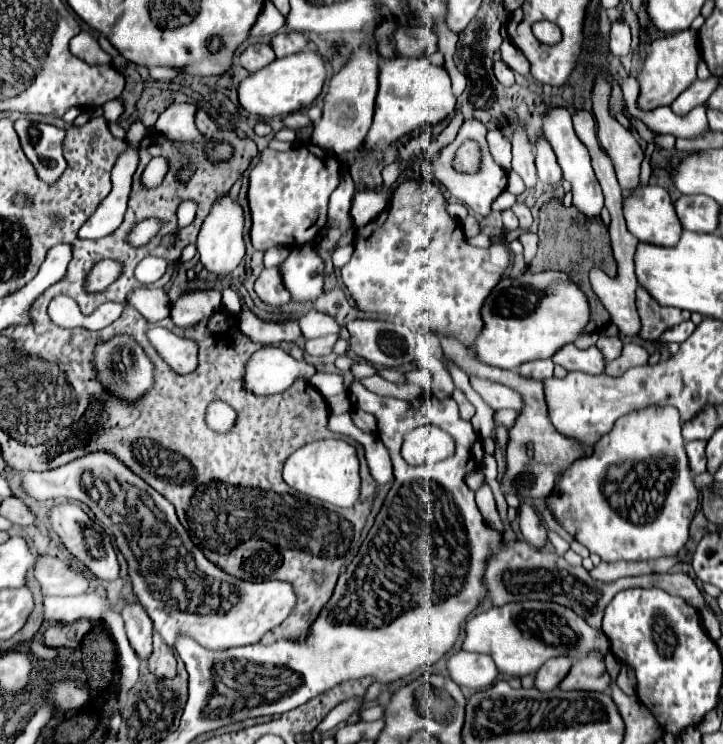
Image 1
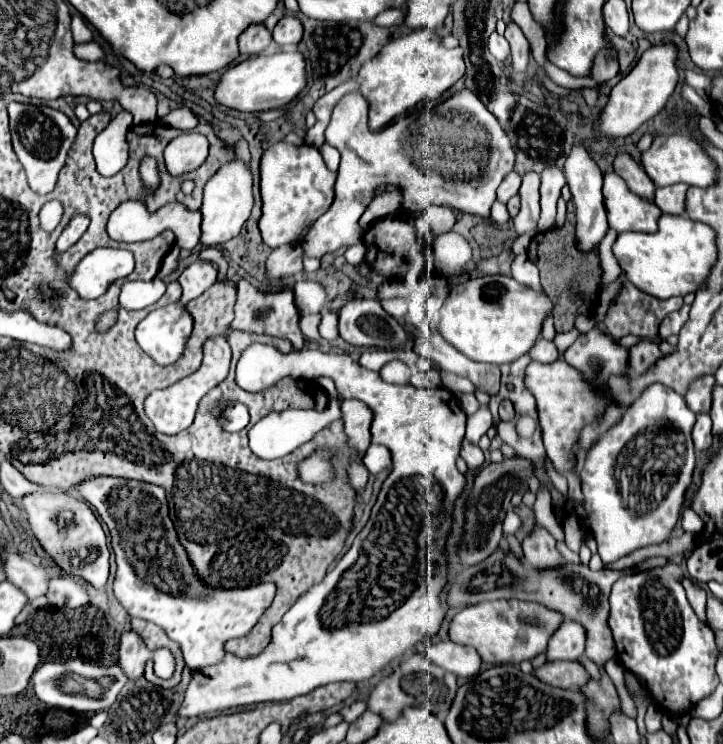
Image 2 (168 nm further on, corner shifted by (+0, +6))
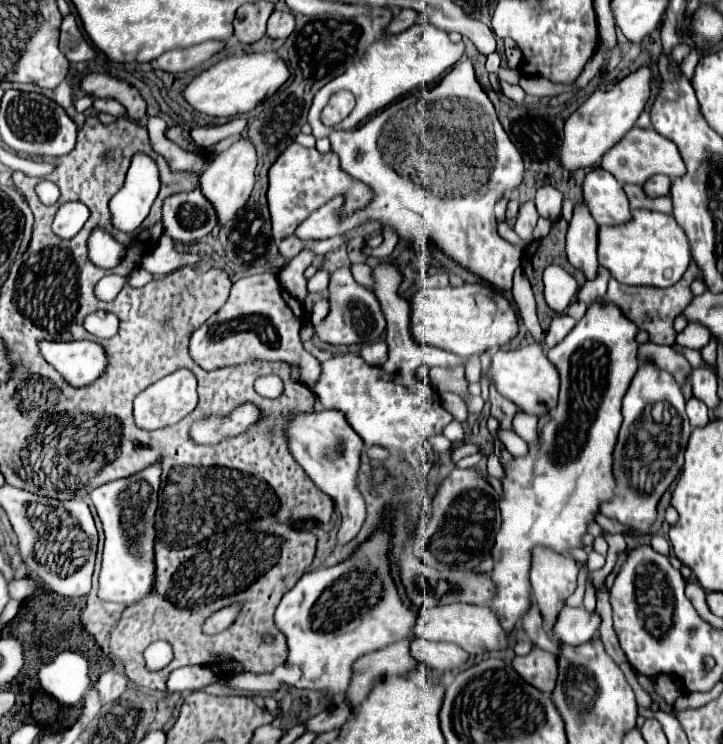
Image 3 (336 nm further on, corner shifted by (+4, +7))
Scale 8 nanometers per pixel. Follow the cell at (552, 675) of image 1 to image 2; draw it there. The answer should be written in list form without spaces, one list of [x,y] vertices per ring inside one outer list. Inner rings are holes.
[[[564,619],[552,639],[548,641],[548,661],[576,661],[584,653],[584,643],[586,643],[586,631],[580,627],[580,623]]]

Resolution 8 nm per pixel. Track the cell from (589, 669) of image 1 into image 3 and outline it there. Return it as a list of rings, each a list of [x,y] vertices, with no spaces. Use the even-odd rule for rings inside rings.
[[[534,646],[528,656],[516,656],[512,660],[512,666],[526,682],[536,686],[538,690],[544,690],[544,694],[550,694],[554,690],[558,678],[558,658],[554,654]]]

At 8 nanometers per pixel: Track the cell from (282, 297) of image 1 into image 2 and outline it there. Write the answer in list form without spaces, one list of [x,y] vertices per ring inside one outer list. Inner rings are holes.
[[[282,245],[272,251],[272,255],[266,261],[266,273],[268,277],[288,277],[300,271],[300,245]]]

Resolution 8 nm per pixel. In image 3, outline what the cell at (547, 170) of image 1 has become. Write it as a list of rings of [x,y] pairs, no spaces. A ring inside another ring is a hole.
[[[548,184],[540,186],[536,190],[536,198],[534,198],[538,214],[556,222],[560,218],[560,210],[562,210],[562,198],[564,196],[554,186],[548,186]]]

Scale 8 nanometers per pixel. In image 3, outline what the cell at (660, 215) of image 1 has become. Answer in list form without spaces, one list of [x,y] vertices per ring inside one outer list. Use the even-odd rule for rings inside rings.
[[[596,168],[586,174],[582,192],[594,220],[600,226],[620,226],[632,218],[622,184],[616,182],[616,178],[608,174],[608,170]]]

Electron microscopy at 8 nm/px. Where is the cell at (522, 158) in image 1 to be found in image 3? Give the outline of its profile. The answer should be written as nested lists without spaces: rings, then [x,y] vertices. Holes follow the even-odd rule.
[[[526,200],[526,204],[520,204],[520,212],[518,212],[514,230],[518,232],[518,236],[524,242],[532,242],[532,232],[536,228],[536,220],[538,220],[538,212],[536,212],[534,202]]]

